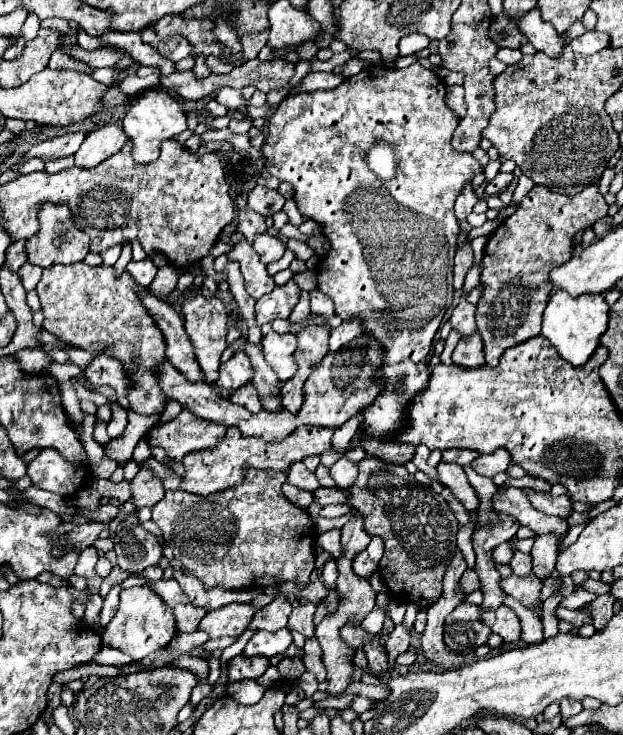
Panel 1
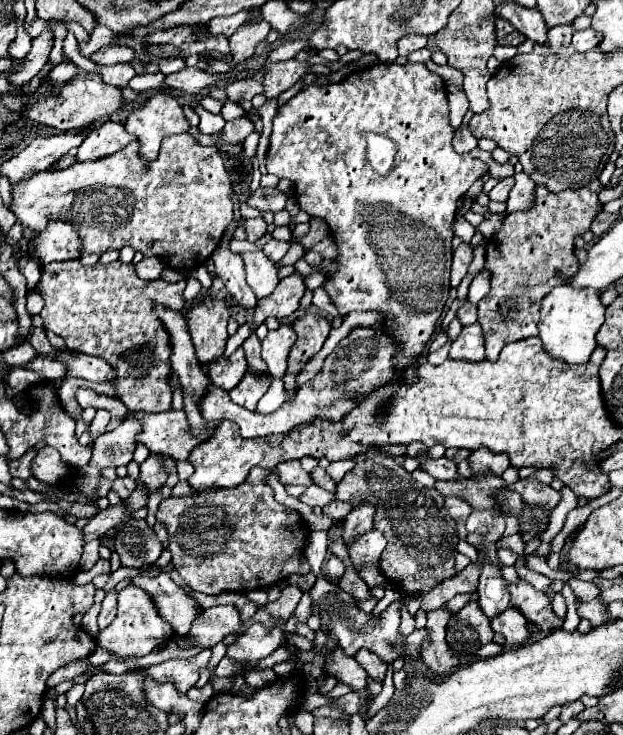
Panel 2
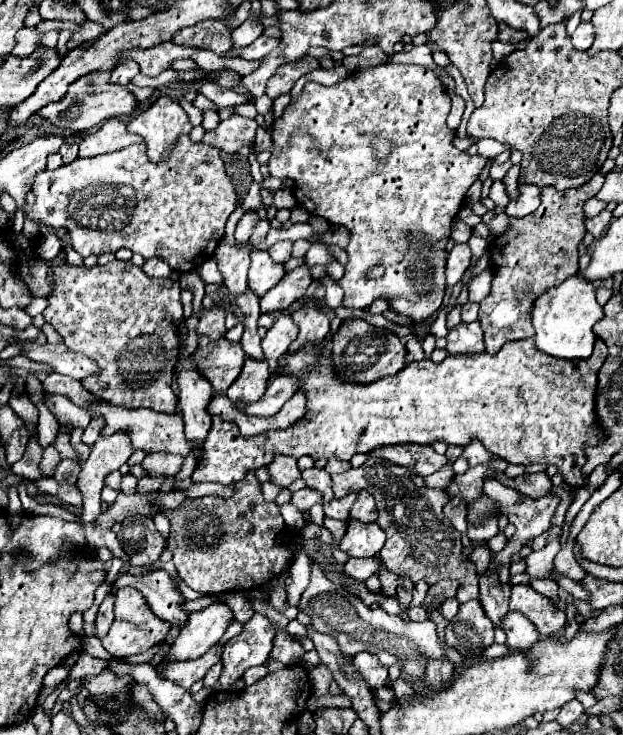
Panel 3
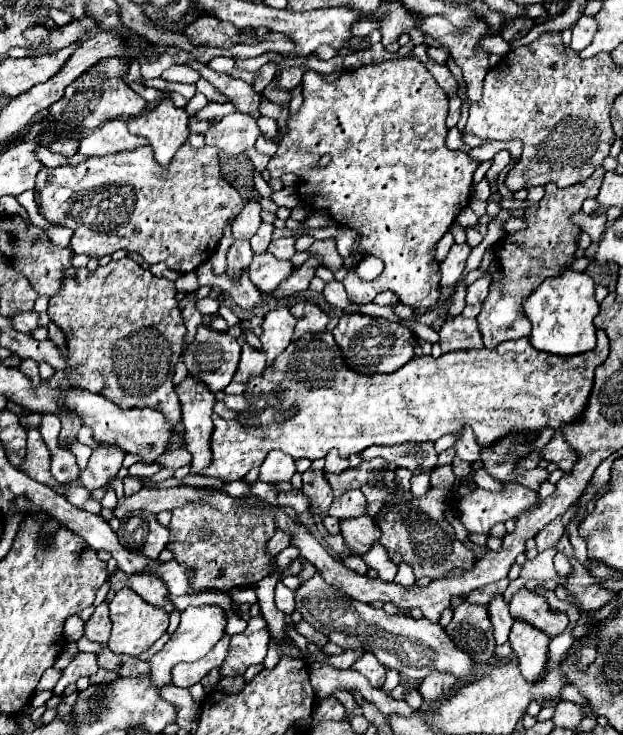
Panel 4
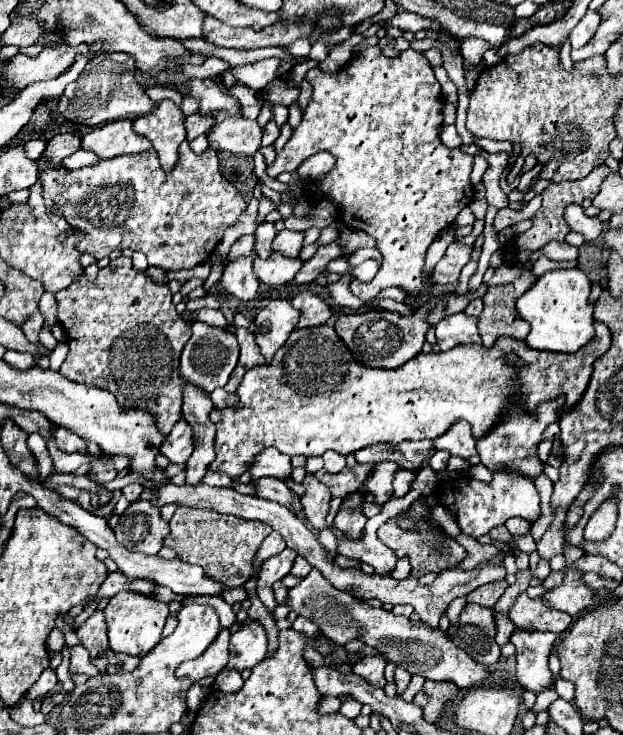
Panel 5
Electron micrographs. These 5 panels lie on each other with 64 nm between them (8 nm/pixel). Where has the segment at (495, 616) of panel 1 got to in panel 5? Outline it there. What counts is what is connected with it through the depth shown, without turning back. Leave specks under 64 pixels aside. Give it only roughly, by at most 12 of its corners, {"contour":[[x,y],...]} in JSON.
{"contour":[[514,630],[516,678],[534,694],[554,686],[558,636]]}

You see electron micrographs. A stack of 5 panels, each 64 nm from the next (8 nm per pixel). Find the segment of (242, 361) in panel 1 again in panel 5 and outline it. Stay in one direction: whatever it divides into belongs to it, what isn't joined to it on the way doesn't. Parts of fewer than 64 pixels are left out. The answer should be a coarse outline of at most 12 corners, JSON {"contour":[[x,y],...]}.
{"contour":[[204,322],[180,358],[182,378],[206,392],[238,362],[236,336]]}

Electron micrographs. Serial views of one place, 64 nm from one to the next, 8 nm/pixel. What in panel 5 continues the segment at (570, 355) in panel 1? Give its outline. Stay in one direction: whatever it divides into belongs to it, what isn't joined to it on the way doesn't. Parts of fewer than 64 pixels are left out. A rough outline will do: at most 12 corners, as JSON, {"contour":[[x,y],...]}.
{"contour":[[550,270],[516,300],[528,348],[576,352],[594,336],[590,280]]}

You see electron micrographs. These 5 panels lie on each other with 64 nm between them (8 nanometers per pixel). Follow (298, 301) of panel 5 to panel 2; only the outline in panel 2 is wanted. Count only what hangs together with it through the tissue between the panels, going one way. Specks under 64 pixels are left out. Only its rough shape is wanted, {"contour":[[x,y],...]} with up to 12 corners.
{"contour":[[314,312],[294,320],[298,334],[284,384],[294,392],[302,362],[324,344],[330,322]]}

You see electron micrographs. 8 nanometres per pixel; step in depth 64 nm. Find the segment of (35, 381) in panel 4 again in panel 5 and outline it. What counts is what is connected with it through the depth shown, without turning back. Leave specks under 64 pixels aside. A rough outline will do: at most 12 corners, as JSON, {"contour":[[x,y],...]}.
{"contour":[[9,349],[3,359],[26,370],[36,365],[33,355]]}

